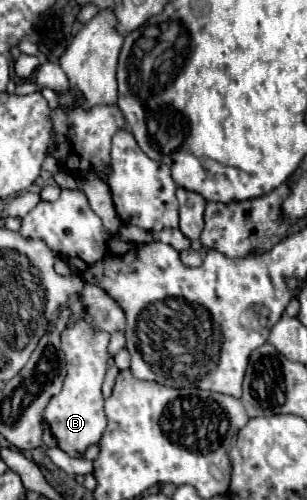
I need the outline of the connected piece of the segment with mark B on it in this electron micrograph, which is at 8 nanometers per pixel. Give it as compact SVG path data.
M82 308L80 318L66 326L60 334L60 344L66 354L66 378L62 392L50 398L44 408L44 418L58 440L58 446L72 458L82 458L84 450L90 444L96 444L106 430L106 414L104 414L104 398L102 398L102 382L108 370L108 340L110 336L104 330L94 330L86 320L86 308Z

